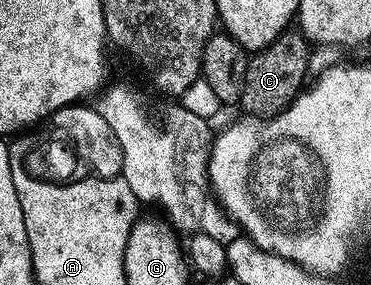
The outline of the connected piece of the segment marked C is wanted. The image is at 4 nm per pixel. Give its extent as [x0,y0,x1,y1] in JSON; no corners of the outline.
[240,30,310,118]

